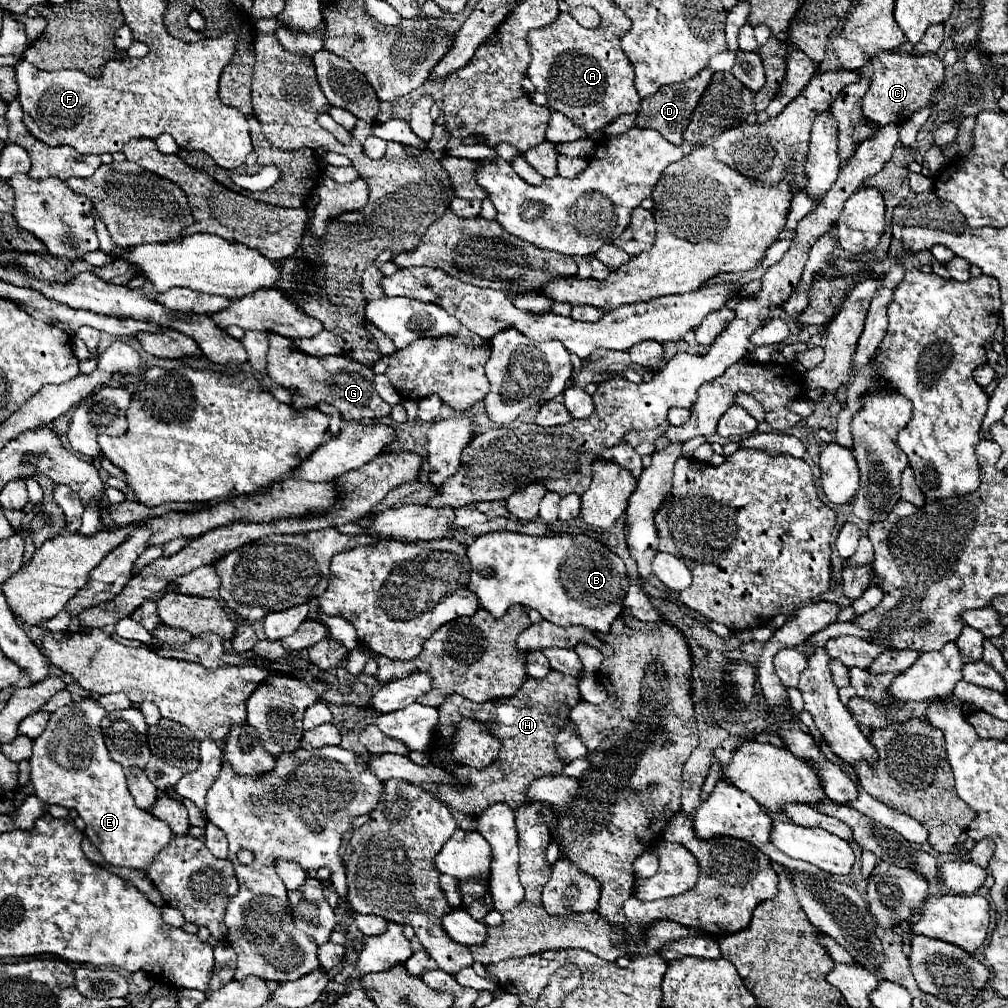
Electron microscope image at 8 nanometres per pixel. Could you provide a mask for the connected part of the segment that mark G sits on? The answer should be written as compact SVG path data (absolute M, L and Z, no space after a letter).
M268 333L268 339L268 377L280 387L294 391L292 407L296 411L316 407L318 403L330 403L346 421L368 421L390 415L392 407L380 399L378 391L374 389L374 373L366 365L344 355L310 357L306 353L294 351L290 339L276 333Z

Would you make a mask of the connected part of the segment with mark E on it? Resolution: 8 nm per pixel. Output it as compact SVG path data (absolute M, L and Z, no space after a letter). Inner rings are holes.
M86 697L78 703L72 701L54 711L46 731L34 739L30 783L40 801L78 811L86 823L84 833L88 841L96 845L108 863L130 869L146 869L172 839L172 831L164 821L136 807L126 787L122 765L110 759L104 745L98 725L104 717L106 709L94 697Z

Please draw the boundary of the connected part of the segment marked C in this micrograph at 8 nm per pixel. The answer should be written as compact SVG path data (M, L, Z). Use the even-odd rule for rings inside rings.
M884 51L872 59L874 73L870 77L870 89L862 99L862 115L866 121L884 127L888 123L904 123L914 111L928 107L932 103L934 89L944 81L944 65L934 53L922 57L900 55L894 51Z

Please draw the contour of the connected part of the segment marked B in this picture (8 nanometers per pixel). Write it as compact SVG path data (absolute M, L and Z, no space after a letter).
M498 531L476 537L468 545L466 555L472 567L468 589L478 595L482 609L490 611L496 619L510 605L518 603L538 611L554 625L582 625L590 631L606 633L622 613L622 597L628 591L624 561L586 535L532 537Z

